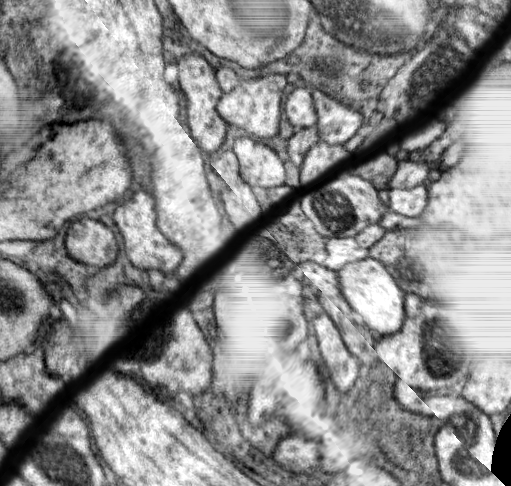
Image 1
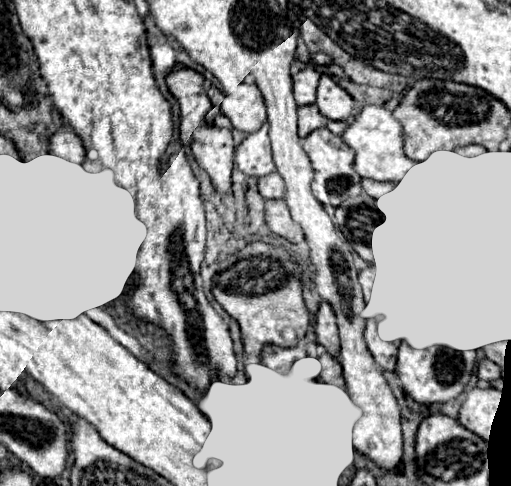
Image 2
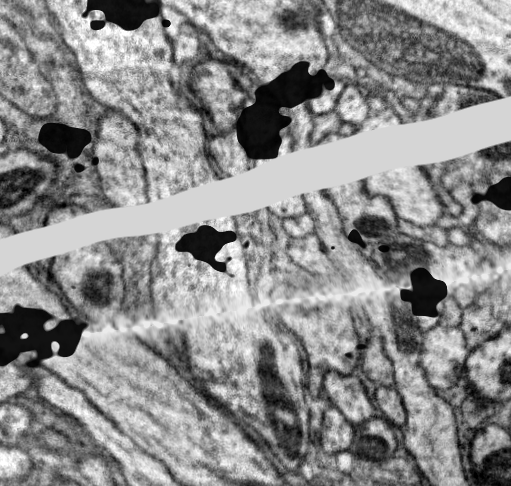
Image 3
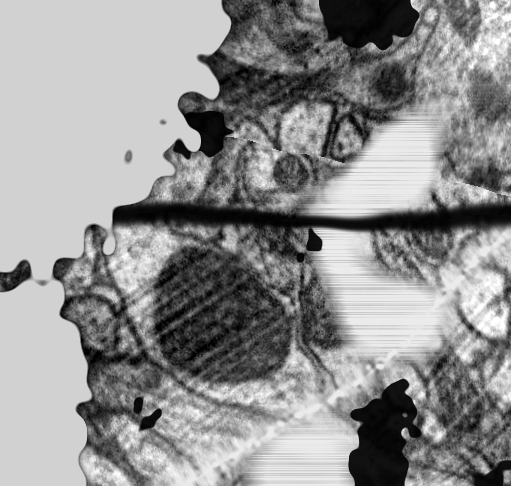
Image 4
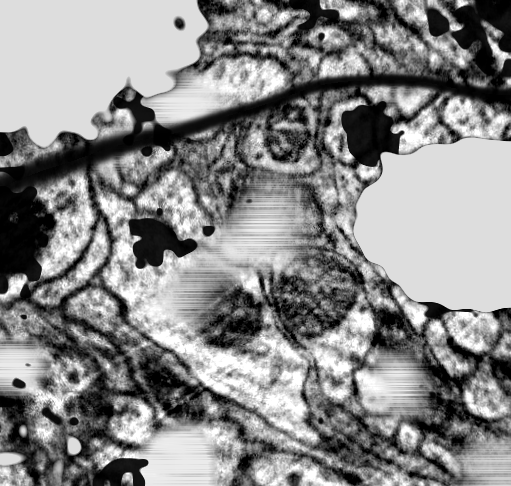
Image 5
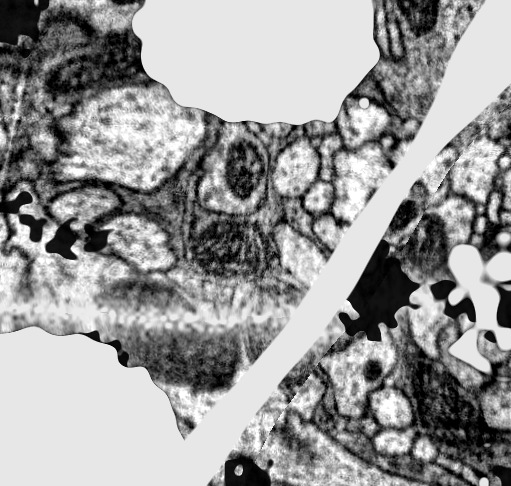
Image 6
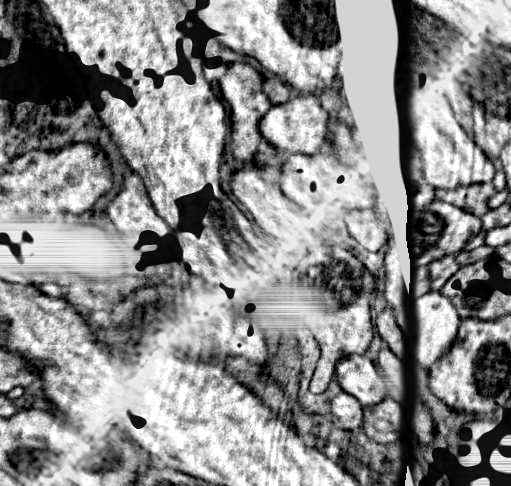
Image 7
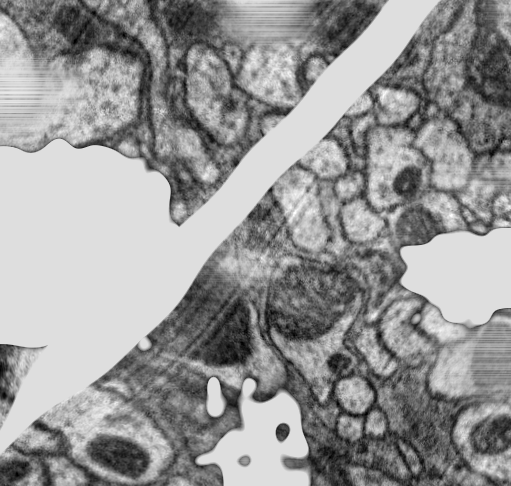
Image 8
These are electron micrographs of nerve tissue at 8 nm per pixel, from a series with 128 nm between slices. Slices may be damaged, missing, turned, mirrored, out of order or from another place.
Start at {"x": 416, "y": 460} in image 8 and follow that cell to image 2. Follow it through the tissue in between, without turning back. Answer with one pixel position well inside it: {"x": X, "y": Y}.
{"x": 363, "y": 480}

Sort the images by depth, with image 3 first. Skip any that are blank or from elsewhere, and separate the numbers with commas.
3, 2, 7, 1, 8, 4, 6, 5

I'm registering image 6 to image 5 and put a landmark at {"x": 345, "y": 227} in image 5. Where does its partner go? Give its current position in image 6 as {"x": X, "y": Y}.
{"x": 300, "y": 259}

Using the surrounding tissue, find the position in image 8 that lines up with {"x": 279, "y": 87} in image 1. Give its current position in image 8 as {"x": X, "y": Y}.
{"x": 285, "y": 59}

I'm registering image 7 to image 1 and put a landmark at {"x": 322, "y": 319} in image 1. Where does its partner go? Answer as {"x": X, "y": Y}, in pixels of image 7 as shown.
{"x": 384, "y": 339}

